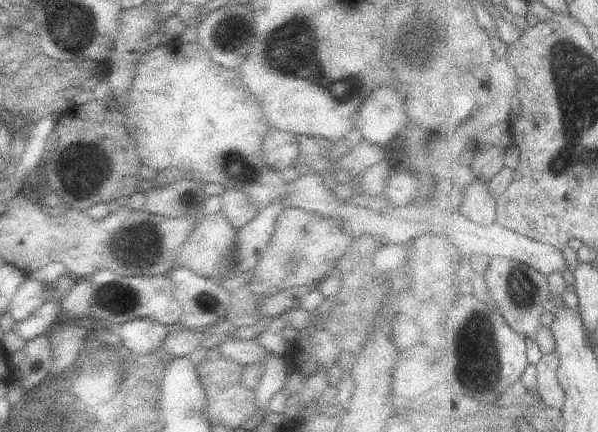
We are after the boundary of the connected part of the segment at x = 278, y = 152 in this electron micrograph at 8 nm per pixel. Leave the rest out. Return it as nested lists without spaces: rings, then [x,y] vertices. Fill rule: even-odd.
[[[273,127],[265,137],[263,155],[265,155],[265,163],[271,169],[283,171],[285,167],[293,165],[295,159],[299,157],[299,141],[293,133],[285,133]]]

